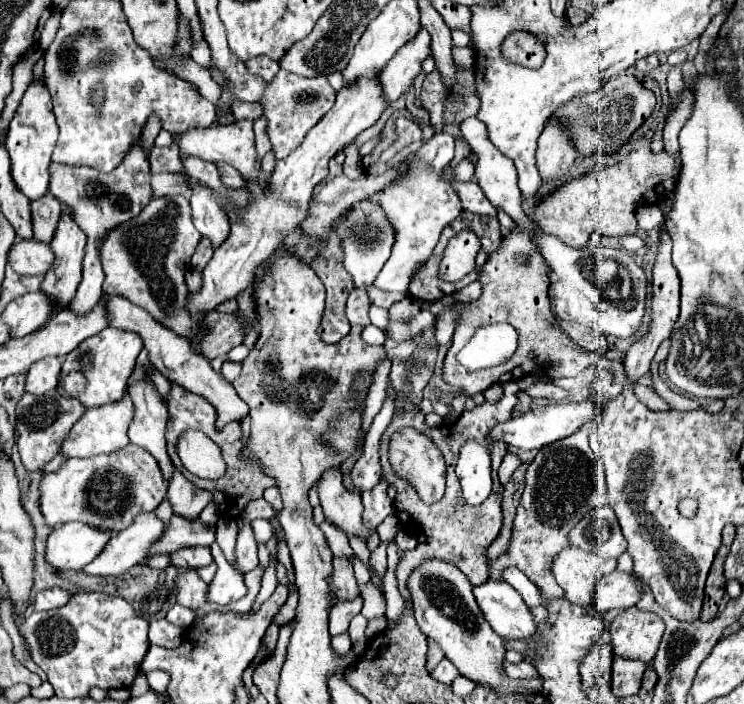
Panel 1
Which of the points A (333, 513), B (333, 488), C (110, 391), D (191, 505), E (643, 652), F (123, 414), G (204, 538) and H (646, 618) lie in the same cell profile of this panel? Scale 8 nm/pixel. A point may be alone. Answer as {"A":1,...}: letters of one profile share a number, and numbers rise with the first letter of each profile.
{"A":1,"B":1,"C":2,"D":3,"E":4,"F":5,"G":6,"H":4}

